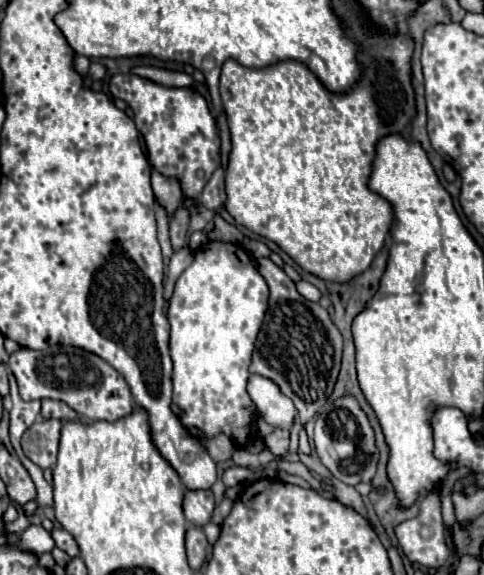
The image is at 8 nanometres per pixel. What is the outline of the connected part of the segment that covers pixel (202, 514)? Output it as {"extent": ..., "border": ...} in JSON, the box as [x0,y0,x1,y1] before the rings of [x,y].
{"extent":[184,488,214,526],"border":[[[186,488],[184,494],[184,514],[188,518],[188,522],[202,526],[210,520],[210,514],[214,510],[214,496],[212,490],[198,490],[198,492],[190,492]]]}

